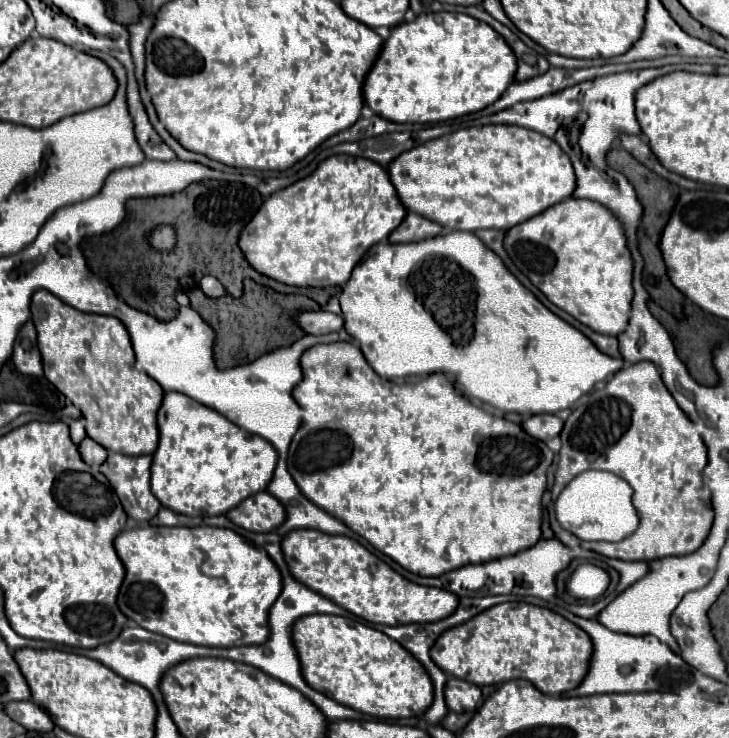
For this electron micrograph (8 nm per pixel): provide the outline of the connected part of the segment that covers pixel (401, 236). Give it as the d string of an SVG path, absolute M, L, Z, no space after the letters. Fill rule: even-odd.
M408 213L402 225L390 235L390 241L396 243L412 243L412 241L422 241L430 239L442 233L442 227L438 223L432 223L430 219L424 219L418 213Z

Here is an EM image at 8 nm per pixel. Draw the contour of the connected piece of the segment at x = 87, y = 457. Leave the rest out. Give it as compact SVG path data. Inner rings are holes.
M86 437L86 439L80 443L78 449L80 449L82 459L84 459L88 465L100 467L100 465L108 459L108 451L106 451L102 445L98 445L96 441L92 441L90 437Z

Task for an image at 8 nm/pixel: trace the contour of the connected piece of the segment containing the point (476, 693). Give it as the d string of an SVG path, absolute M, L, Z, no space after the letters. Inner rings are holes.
M450 677L444 689L446 695L446 705L450 711L456 713L466 713L466 711L474 711L482 699L480 687L456 677Z

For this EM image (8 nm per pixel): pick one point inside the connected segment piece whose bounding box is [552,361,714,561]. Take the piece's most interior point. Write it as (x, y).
(633, 427)

